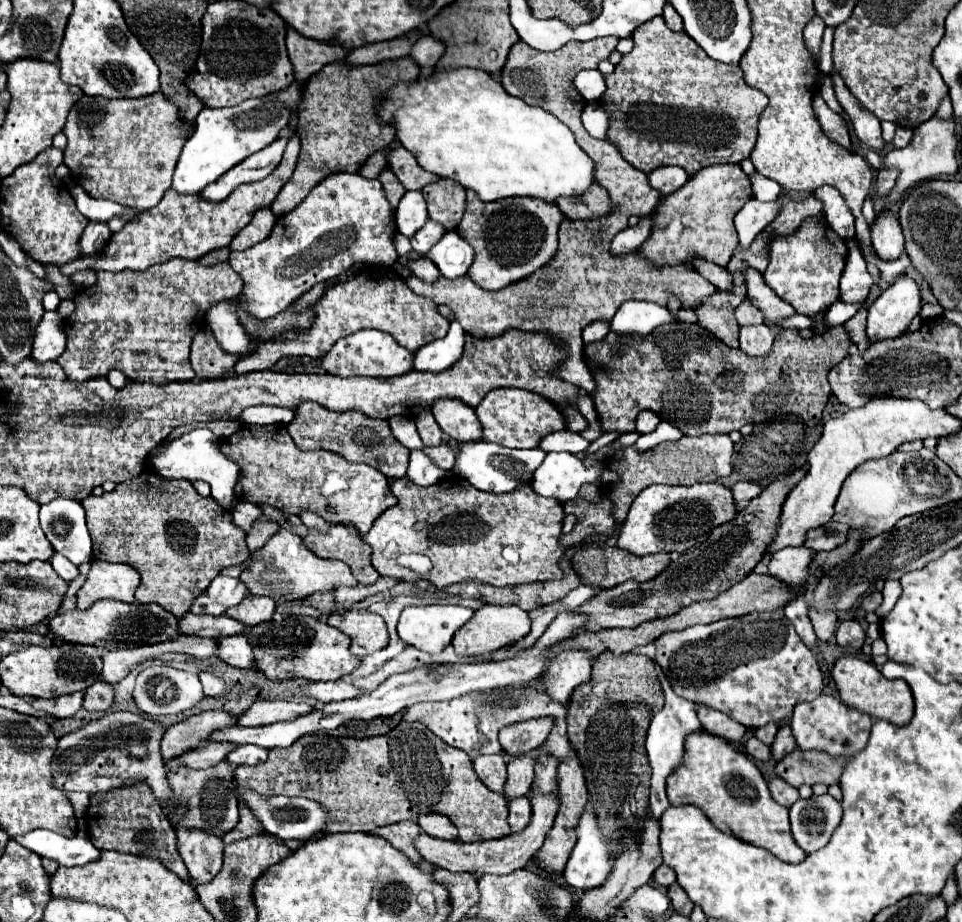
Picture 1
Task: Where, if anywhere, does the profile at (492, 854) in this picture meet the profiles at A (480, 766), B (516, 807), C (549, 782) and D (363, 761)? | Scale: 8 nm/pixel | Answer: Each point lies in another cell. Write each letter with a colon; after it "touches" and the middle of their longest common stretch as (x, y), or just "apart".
A: apart
B: touches (530, 817)
C: touches (543, 791)
D: touches (483, 841)

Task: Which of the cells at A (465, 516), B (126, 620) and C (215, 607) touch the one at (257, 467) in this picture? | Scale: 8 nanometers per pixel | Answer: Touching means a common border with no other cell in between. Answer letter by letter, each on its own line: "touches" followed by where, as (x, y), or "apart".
A: touches (384, 511)
B: apart
C: apart

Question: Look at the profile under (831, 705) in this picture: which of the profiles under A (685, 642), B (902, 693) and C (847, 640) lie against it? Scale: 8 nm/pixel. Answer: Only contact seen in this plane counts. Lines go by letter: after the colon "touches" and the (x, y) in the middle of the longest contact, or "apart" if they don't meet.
A: touches (801, 702)
B: touches (853, 707)
C: apart

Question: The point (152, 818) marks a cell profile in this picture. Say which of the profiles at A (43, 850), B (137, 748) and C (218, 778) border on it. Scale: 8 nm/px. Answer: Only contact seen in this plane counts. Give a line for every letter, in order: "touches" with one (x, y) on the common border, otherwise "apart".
A: touches (93, 843)
B: touches (133, 785)
C: touches (167, 818)

